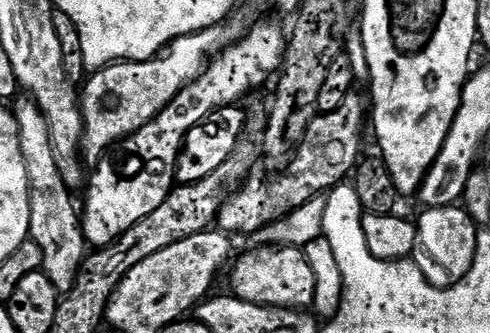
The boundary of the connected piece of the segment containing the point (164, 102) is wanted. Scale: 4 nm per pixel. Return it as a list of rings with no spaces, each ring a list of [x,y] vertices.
[[[228,24],[212,25],[208,29],[201,29],[198,33],[180,37],[149,61],[121,61],[108,65],[105,69],[95,70],[83,82],[84,89],[82,85],[84,115],[82,156],[85,162],[99,162],[109,150],[119,146],[125,137],[130,137],[142,127],[146,127],[189,84],[196,81],[216,53],[215,49],[219,45],[227,46],[232,41],[230,39],[235,35],[236,29]]]

